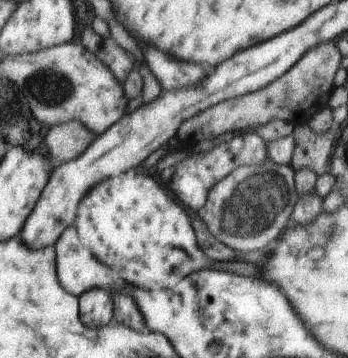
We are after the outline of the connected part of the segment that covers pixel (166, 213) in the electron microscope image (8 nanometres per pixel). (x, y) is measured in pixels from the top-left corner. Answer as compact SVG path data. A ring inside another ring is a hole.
M135 169L93 187L93 191L85 195L77 207L74 226L81 243L99 261L109 265L123 281L139 289L171 289L185 275L212 265L211 259L197 247L197 237L187 211L171 195L167 195L153 177L139 175Z

